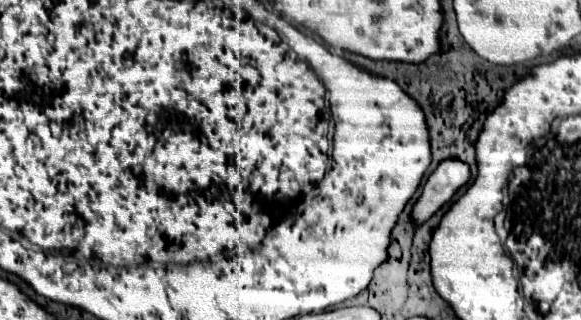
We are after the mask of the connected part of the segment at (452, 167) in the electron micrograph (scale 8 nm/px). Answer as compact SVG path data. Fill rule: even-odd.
M449 158L443 160L437 170L427 178L425 186L423 186L423 194L417 200L417 204L413 206L413 216L417 224L423 224L427 218L431 218L445 202L449 202L453 198L453 194L465 186L471 178L471 170L469 164L457 160L457 158Z

